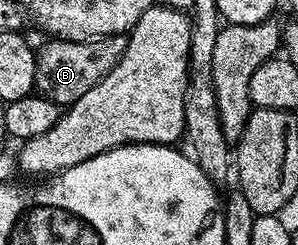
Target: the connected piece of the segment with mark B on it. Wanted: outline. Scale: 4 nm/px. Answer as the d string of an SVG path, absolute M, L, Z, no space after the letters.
M102 36L96 40L46 39L42 48L36 49L35 88L43 98L62 106L74 104L91 86L95 86L119 62L125 49L126 37Z

